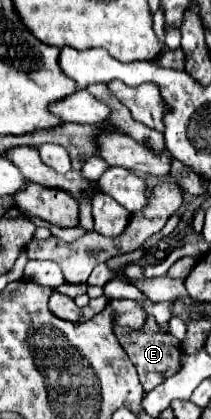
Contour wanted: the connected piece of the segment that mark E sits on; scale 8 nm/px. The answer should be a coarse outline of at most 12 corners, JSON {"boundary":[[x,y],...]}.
{"boundary":[[155,317],[119,340],[151,392],[180,369],[181,342]]}

